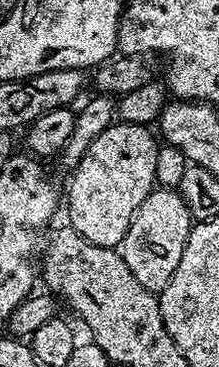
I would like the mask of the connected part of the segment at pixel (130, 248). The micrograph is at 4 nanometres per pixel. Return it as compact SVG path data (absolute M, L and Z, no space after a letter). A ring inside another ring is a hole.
M174 188L151 190L140 208L136 208L132 224L128 224L120 253L124 264L128 264L128 272L132 272L138 283L144 284L144 288L148 288L153 294L161 294L168 280L172 280L172 272L176 272L176 264L180 264L180 256L184 256L191 225L188 208Z

